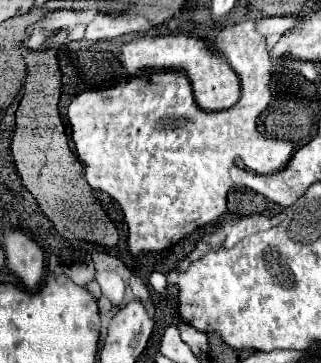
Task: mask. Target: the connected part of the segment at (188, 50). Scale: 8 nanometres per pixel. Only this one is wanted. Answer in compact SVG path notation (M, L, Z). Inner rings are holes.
M171 34L171 36L157 36L157 38L137 38L129 44L123 46L121 50L121 62L127 68L129 74L137 74L139 70L145 68L159 68L159 70L183 70L187 72L193 88L195 88L195 100L203 110L209 112L217 112L217 110L227 110L231 108L239 94L239 80L237 74L233 72L233 68L221 60L219 56L215 56L213 52L209 52L207 44L199 38L187 36L187 34Z

